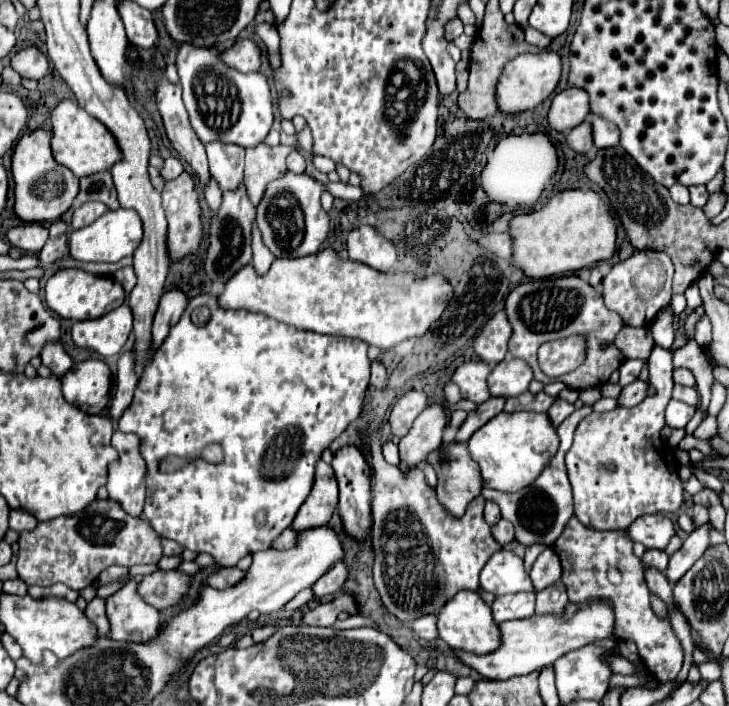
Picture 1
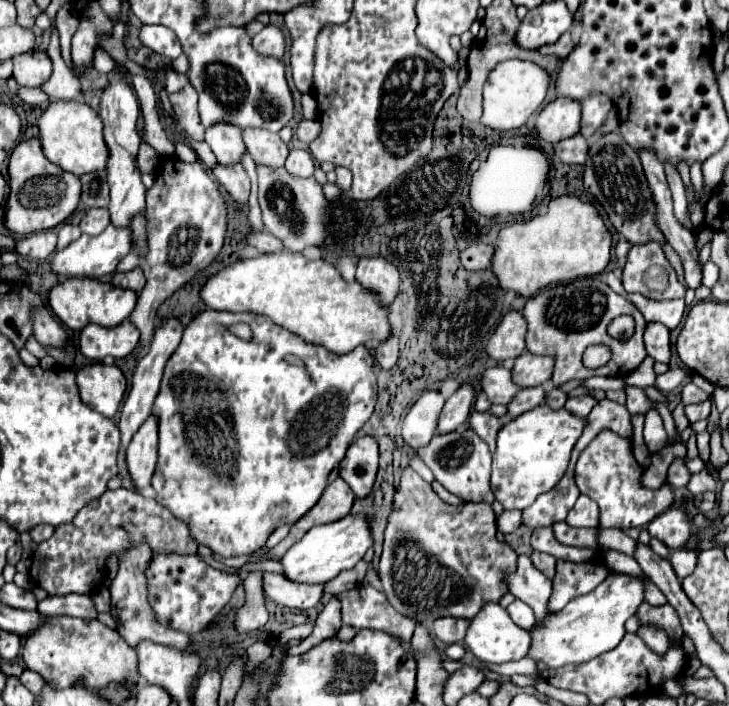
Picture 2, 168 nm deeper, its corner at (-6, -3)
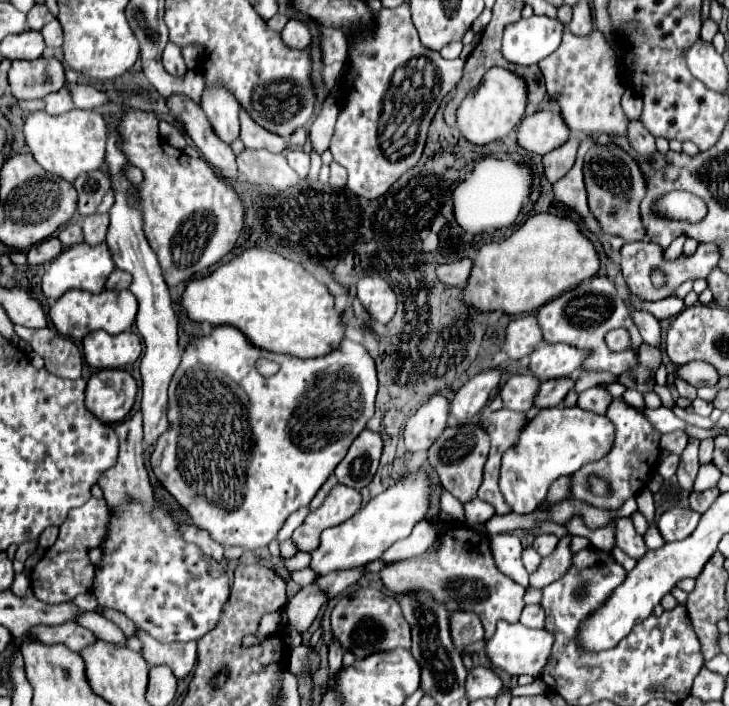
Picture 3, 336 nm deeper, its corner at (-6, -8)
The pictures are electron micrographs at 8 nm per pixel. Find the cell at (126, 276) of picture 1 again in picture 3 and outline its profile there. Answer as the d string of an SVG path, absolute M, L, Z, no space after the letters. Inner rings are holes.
M115 270L107 278L107 290L127 290L129 286L131 286L131 274L127 274L123 270Z

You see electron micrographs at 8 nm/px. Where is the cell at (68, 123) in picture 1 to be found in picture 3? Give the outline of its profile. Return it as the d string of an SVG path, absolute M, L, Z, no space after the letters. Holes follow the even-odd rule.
M45 110L33 112L25 120L25 142L35 160L51 174L73 182L77 176L97 170L103 164L103 142L107 138L105 120L93 110L69 110L61 116L49 116Z

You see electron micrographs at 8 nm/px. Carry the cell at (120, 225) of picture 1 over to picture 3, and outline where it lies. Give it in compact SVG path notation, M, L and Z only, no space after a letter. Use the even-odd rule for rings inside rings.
M101 242L97 246L89 246L89 244L75 244L69 250L61 252L49 266L49 270L43 274L43 294L51 300L57 300L59 296L63 296L69 288L79 288L79 290L87 290L87 292L101 292L105 288L105 282L109 278L109 274L115 270L115 260L111 256L111 250L107 246L107 242Z

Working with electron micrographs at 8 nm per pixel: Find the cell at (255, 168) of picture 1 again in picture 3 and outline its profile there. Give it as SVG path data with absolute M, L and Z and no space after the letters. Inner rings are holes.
M239 114L241 118L241 140L247 148L253 148L253 150L269 150L273 154L281 154L285 148L287 148L287 140L277 136L277 134L271 134L267 130L263 130L259 124L255 124L249 114Z

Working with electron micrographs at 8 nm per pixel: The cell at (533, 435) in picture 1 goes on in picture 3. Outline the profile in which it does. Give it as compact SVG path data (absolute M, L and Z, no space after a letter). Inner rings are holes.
M553 406L541 410L533 420L525 422L519 432L517 444L511 446L501 460L499 488L501 494L517 514L531 514L545 500L549 486L561 478L579 470L587 462L595 462L605 456L613 442L611 422L593 412L585 412L579 406Z

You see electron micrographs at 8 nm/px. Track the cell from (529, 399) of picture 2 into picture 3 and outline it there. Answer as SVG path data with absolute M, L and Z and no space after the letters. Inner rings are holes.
M561 378L561 380L547 380L547 382L541 382L537 394L535 394L535 400L533 400L533 406L539 406L539 408L551 408L555 404L559 404L565 394L569 392L569 388L573 386L575 382L571 378Z

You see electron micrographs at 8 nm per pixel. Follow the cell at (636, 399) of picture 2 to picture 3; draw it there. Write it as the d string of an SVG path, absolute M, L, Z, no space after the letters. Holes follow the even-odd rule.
M659 406L659 408L641 408L641 412L643 412L643 416L649 420L649 424L657 430L657 432L661 432L661 434L665 434L665 432L671 432L671 430L685 430L685 422L683 420L679 420L675 414L673 414L673 410L671 408L665 408L665 406Z

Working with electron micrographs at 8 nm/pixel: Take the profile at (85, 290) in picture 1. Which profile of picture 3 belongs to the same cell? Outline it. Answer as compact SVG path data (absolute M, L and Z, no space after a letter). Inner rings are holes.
M67 290L59 300L53 302L49 310L51 322L55 324L57 332L71 338L81 340L85 334L93 330L105 330L109 334L121 334L131 328L137 316L137 298L129 292L117 292L117 290L103 290L99 294L91 294L87 290Z

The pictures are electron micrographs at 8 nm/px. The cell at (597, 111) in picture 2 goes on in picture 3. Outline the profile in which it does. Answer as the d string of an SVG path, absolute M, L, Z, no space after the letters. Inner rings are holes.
M567 30L563 34L561 46L551 56L543 58L543 62L539 62L539 68L545 78L549 96L557 98L561 116L571 130L583 132L585 136L623 134L625 114L619 100L625 92L625 86L617 70L617 58L613 54L613 48L599 30L593 30L587 36L575 36Z

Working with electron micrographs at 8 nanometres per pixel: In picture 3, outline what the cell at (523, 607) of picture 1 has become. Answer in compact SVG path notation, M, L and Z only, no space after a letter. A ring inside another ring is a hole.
M540 604L526 605L521 612L521 618L519 622L527 628L543 628L545 624L545 618L543 618L543 610L541 610Z

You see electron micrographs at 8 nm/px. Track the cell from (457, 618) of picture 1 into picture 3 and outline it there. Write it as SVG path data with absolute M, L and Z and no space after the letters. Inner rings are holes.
M499 620L495 634L489 640L485 640L485 654L491 664L495 664L497 668L501 668L511 676L521 676L521 674L539 676L541 666L545 666L547 662L547 654L551 652L551 642L553 638L551 634L547 634L547 630L533 630L533 628L525 628L519 622L511 624Z

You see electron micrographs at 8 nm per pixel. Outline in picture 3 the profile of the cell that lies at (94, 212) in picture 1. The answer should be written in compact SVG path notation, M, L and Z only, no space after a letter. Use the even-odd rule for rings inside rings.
M93 214L83 220L83 234L87 244L99 244L107 236L107 226L109 226L109 216L107 214Z

